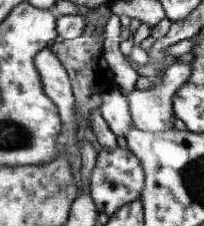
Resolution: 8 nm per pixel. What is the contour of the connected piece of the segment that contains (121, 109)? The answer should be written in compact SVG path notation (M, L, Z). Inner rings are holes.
M115 86L102 101L101 114L113 134L127 138L135 126L127 96Z

